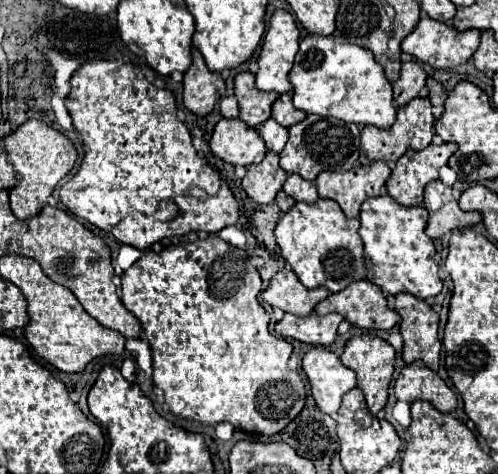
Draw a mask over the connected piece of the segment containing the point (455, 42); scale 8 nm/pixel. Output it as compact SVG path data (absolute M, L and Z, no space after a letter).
M429 17L421 19L419 25L403 39L401 49L409 55L413 55L417 61L427 63L435 69L449 69L465 63L479 47L479 31L477 29L467 29L467 31L457 31L453 25L447 23L437 23Z

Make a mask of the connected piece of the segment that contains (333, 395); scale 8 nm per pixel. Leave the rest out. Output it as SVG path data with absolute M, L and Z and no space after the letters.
M327 347L309 349L303 357L301 369L309 379L317 407L327 415L335 415L341 405L341 397L355 387L355 373Z

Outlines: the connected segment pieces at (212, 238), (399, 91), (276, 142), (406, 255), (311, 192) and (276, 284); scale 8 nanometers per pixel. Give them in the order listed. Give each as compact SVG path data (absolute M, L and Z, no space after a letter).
M211 233L205 239L197 239L193 243L177 243L161 249L159 253L155 251L143 251L141 259L135 261L121 277L121 301L123 305L141 321L141 339L145 339L151 345L153 353L153 383L163 389L165 393L165 403L171 407L171 411L177 417L191 417L195 421L201 421L203 425L217 425L221 421L229 421L235 429L243 429L247 433L263 433L263 435L273 435L279 433L287 423L291 423L297 413L305 405L305 387L301 377L295 371L289 371L287 361L293 351L293 345L281 337L275 337L269 333L269 315L261 307L257 295L261 291L261 277L257 267L249 261L249 255L243 249L237 249L223 241L219 235Z
M413 59L409 63L403 63L399 79L393 83L393 97L397 105L407 105L411 99L419 95L419 91L425 87L427 73L423 67Z
M267 119L265 123L257 125L255 131L263 137L267 149L271 149L275 153L281 153L283 151L285 143L287 143L287 137L289 137L287 135L287 129L283 125L279 125L277 121L273 121L273 119Z
M379 195L369 197L361 205L359 219L361 219L359 235L365 243L367 279L371 279L377 287L387 291L387 295L397 295L403 291L419 299L429 299L441 291L443 285L435 263L435 245L425 235L427 225L425 207L397 205L393 197Z
M295 173L287 177L287 181L285 181L285 185L283 185L283 191L285 191L289 197L293 197L295 201L303 201L303 203L313 203L313 201L319 199L315 183L313 183L313 181L309 183L307 179L297 177Z
M281 269L263 291L263 301L291 315L309 315L313 313L313 307L327 295L329 291L325 287L307 289L291 269Z

